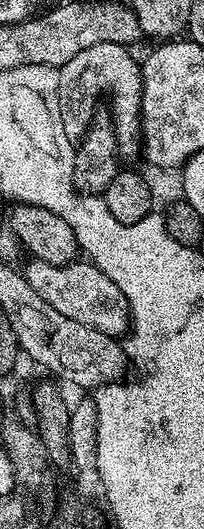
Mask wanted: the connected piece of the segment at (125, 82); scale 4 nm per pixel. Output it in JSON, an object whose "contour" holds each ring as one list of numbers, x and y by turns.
{"contour":[[99,42,79,50,71,62,67,62,58,71,59,114,63,118,63,130,70,138,81,138,89,128,97,103,104,92,113,95,111,115,117,146,122,157,133,156,142,151,141,143,141,64,132,56,130,49,115,42]]}

